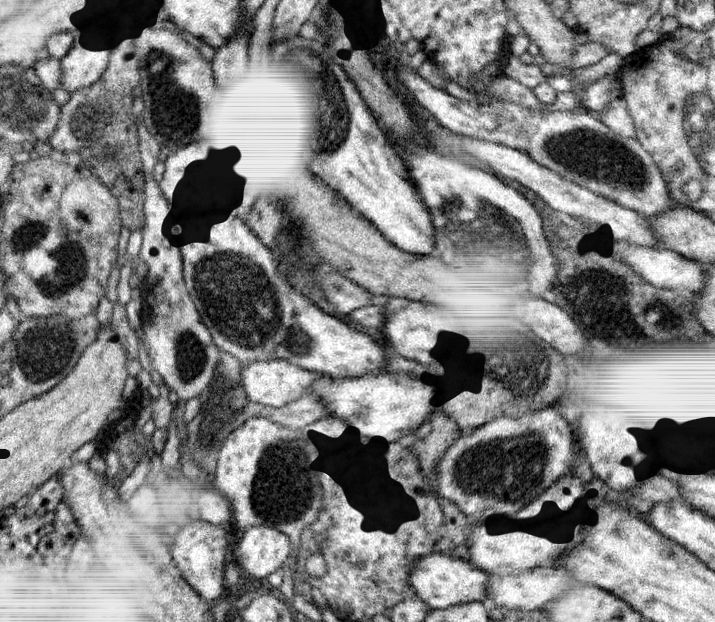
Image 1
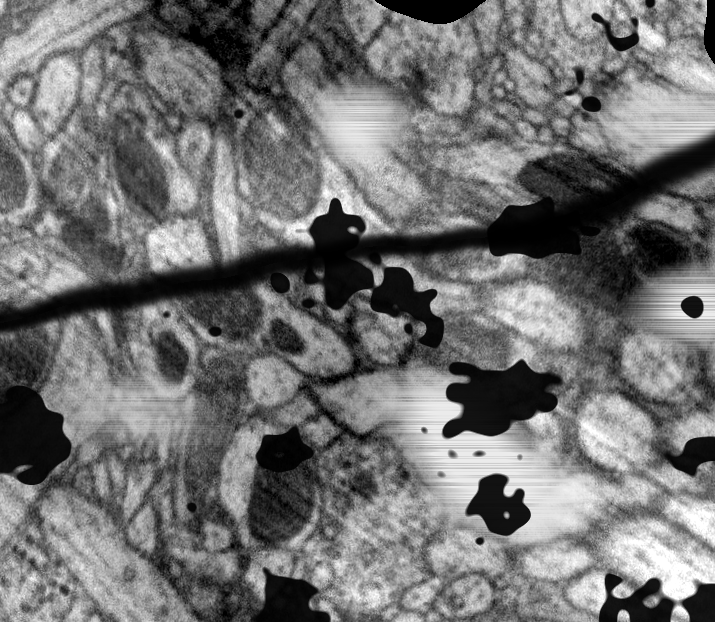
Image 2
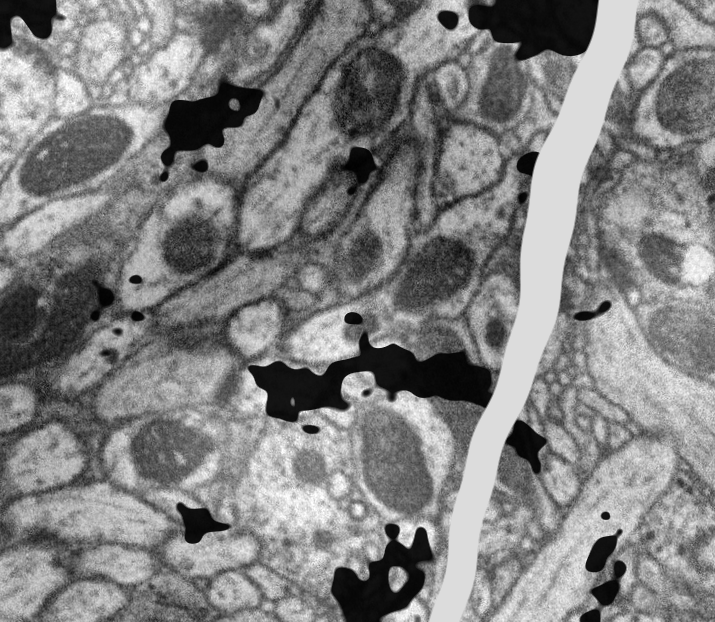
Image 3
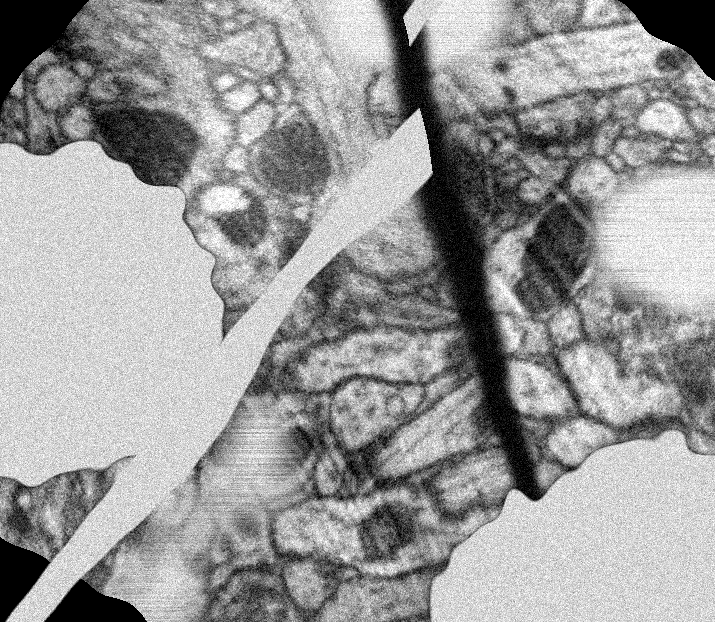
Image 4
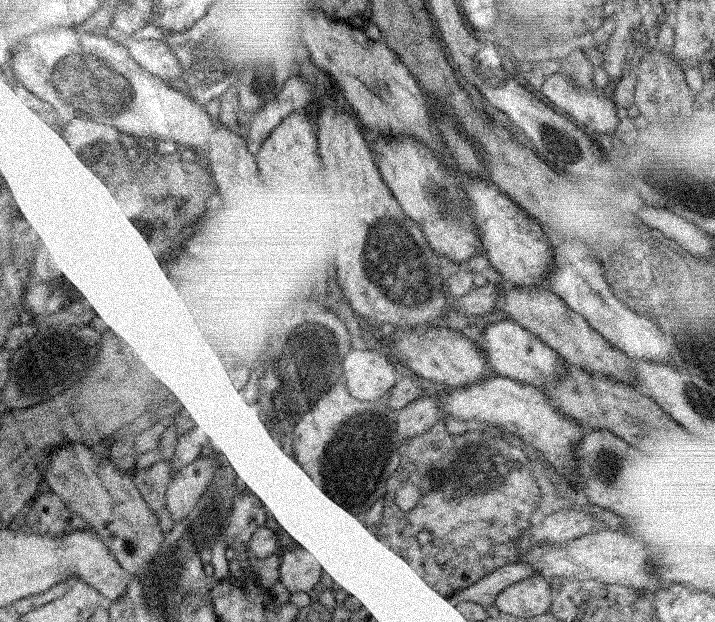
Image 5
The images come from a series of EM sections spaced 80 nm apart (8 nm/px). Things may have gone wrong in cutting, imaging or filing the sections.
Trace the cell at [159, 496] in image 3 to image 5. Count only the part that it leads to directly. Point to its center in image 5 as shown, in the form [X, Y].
[564, 525]

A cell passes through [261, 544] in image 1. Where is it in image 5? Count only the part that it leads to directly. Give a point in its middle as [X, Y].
[300, 569]

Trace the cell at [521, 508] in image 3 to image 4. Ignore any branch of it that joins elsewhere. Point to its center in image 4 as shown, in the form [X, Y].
[539, 163]

